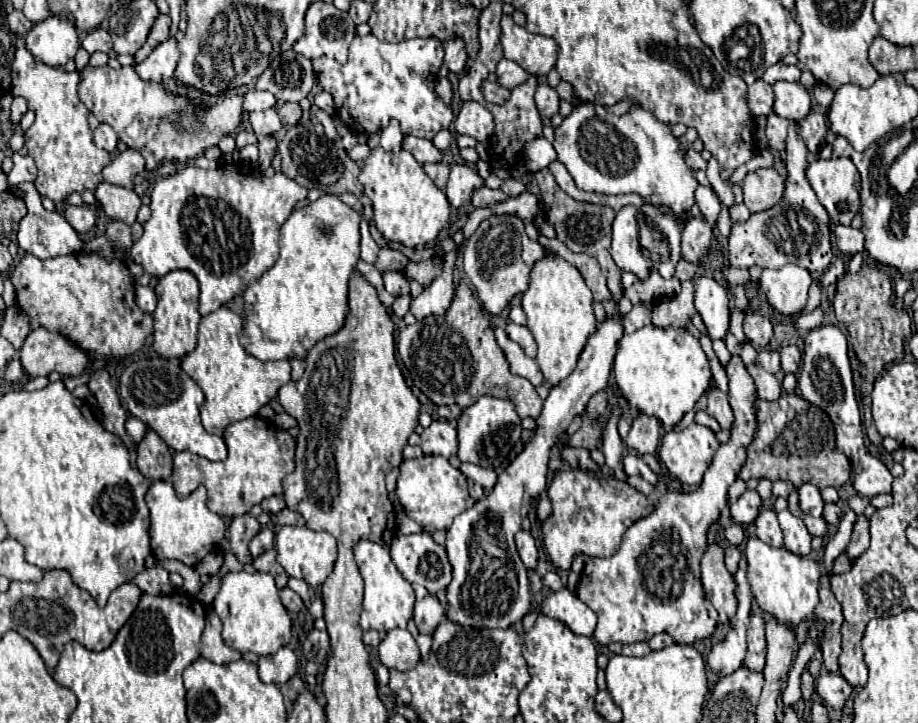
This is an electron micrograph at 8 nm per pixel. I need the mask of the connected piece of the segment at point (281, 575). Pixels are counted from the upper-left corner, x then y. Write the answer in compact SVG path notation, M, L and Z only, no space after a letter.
M271 549L271 551L265 551L265 553L259 555L259 557L255 557L253 567L255 567L257 571L261 571L261 573L269 573L269 575L273 575L273 577L275 577L275 583L277 583L279 589L283 589L283 587L287 585L287 573L285 573L285 569L277 563L277 559L275 559L275 551L273 551L273 549Z

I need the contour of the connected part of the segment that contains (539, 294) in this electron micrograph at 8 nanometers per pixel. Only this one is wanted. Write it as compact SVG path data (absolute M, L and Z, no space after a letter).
M551 253L551 257L537 261L531 271L531 285L523 293L523 311L527 315L527 327L539 345L537 363L543 371L545 385L551 389L577 367L583 347L597 331L591 291L571 263Z

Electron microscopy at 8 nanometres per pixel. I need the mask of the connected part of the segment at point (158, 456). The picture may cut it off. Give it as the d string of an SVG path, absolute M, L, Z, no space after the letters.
M147 429L143 441L137 447L137 469L147 479L153 479L153 481L171 477L171 471L173 471L171 451L153 429Z

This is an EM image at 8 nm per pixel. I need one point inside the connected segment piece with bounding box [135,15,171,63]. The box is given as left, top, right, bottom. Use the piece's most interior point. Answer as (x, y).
(159, 32)

